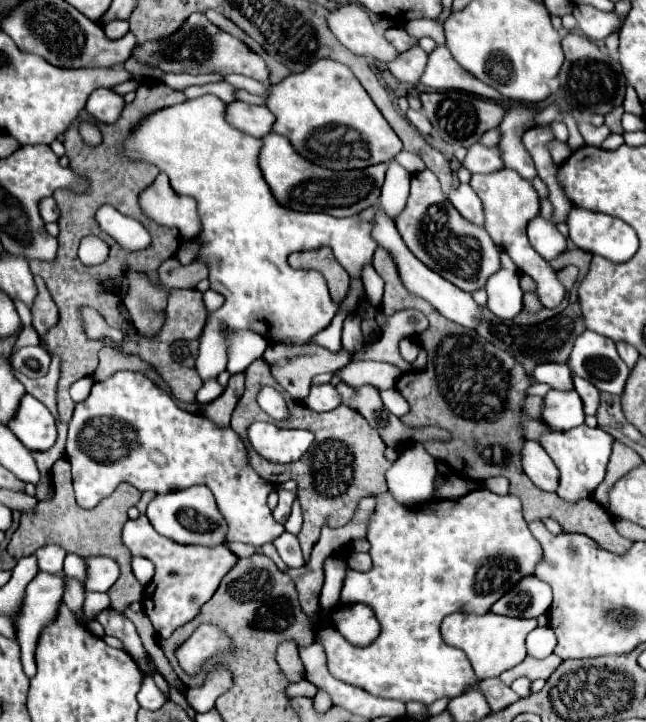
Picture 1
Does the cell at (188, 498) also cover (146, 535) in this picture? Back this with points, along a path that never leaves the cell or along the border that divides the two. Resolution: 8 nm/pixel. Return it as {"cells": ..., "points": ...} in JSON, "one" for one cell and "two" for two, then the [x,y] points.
{"cells":"two","points":[[145,514],[149,523],[155,528],[155,531],[169,539],[175,540],[177,543],[190,546],[211,546],[212,548],[226,544]]}

